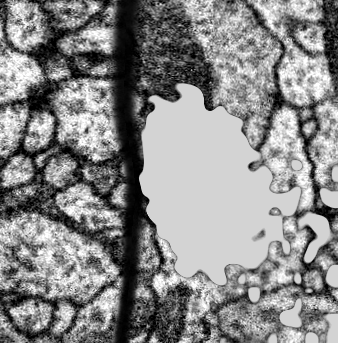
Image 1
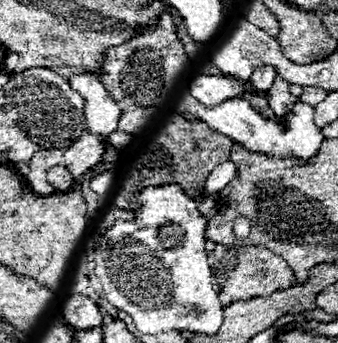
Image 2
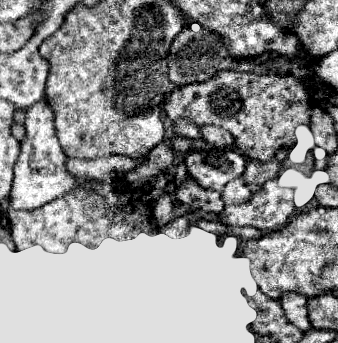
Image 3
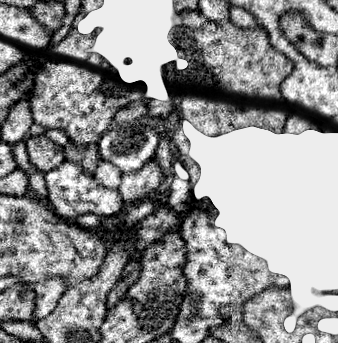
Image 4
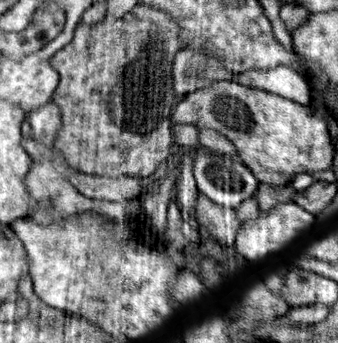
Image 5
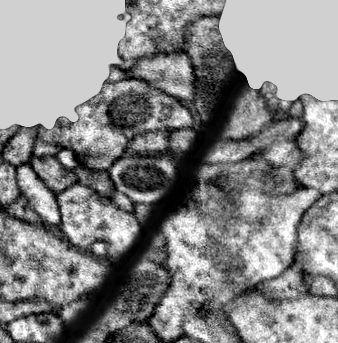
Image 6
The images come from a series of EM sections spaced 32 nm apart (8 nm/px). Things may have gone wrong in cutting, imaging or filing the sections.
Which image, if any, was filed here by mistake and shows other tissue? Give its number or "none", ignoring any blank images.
2

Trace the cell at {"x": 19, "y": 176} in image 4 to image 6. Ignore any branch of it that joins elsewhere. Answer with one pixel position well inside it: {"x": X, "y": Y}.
{"x": 20, "y": 211}

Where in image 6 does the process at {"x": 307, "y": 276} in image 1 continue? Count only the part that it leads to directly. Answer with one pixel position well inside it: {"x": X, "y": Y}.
{"x": 325, "y": 287}

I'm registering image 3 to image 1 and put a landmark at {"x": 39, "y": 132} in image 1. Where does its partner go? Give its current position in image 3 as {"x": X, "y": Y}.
{"x": 323, "y": 130}

